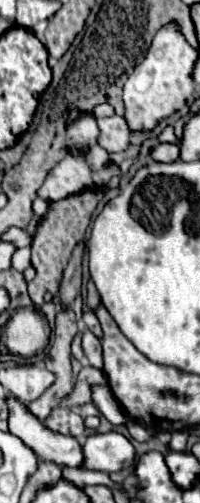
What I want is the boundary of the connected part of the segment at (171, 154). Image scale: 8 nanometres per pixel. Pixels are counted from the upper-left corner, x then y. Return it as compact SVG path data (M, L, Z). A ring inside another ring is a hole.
M158 143L150 153L154 161L162 161L162 163L172 163L178 159L178 155L180 155L180 149L178 145L172 145L172 143Z

